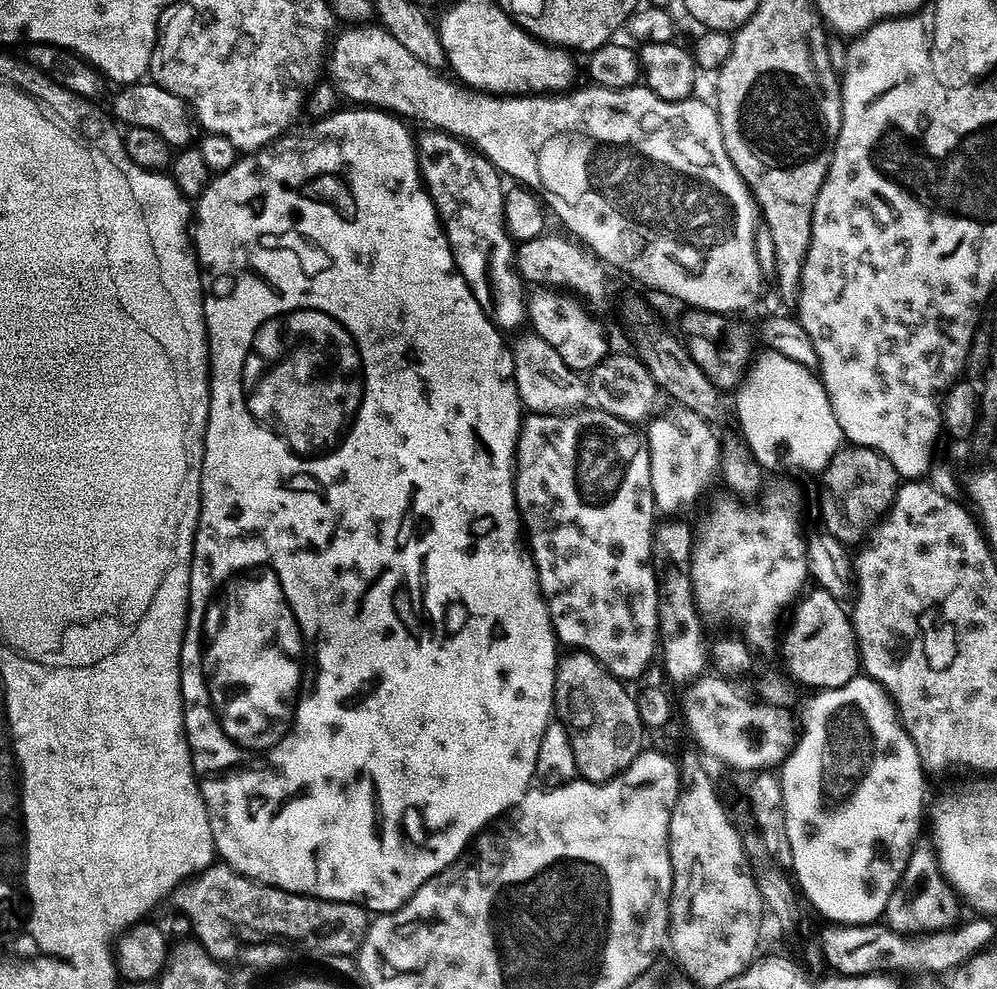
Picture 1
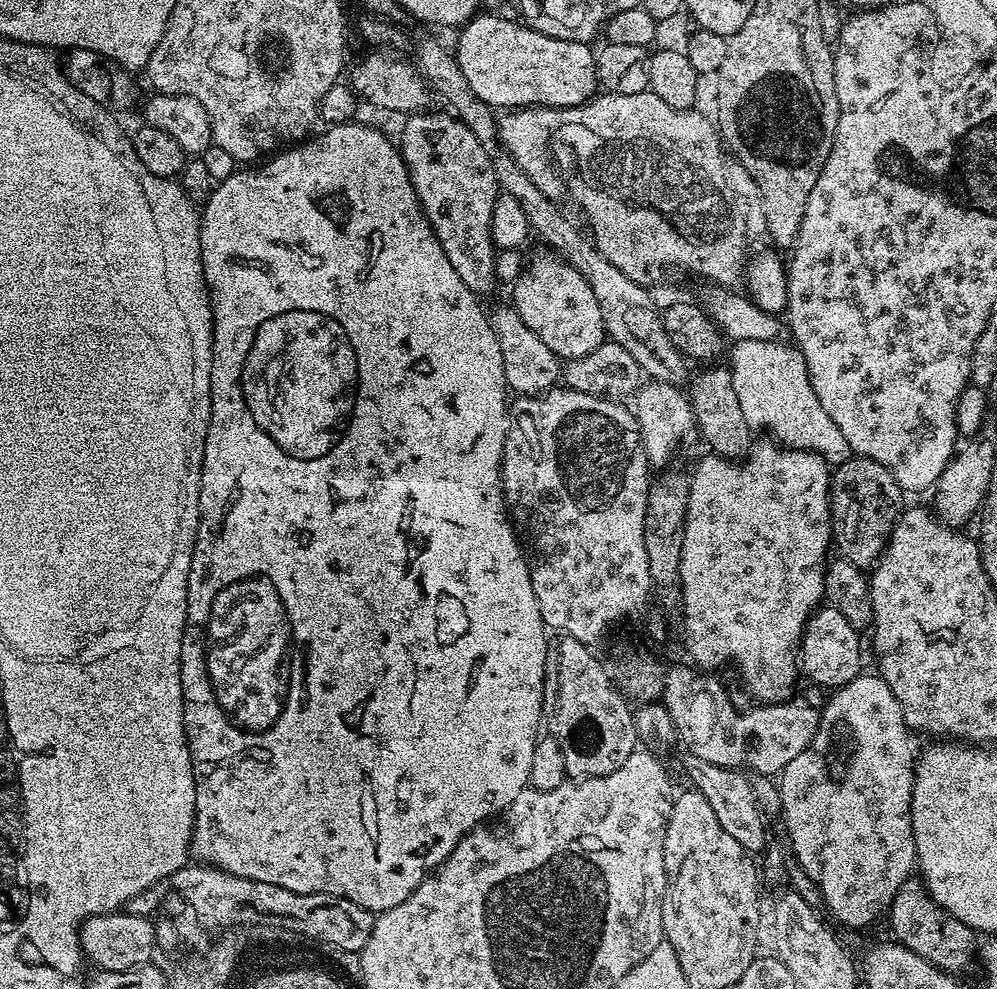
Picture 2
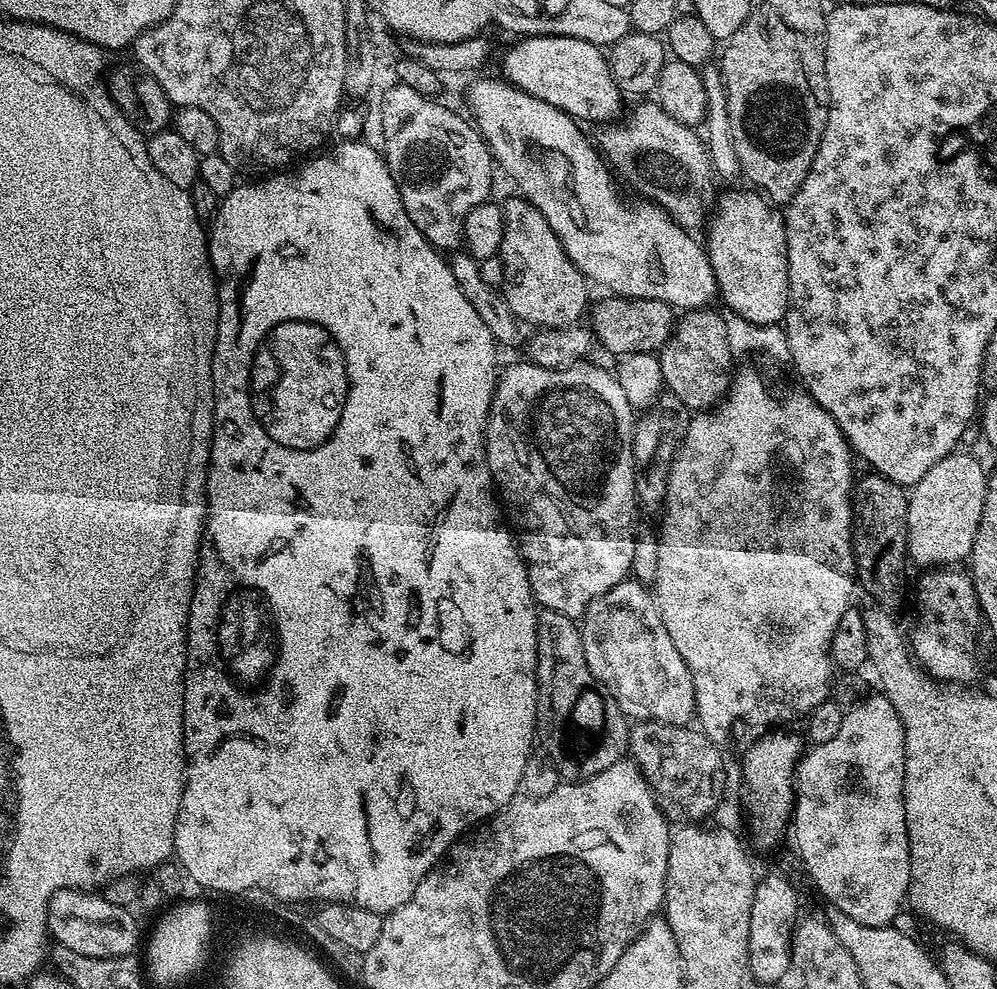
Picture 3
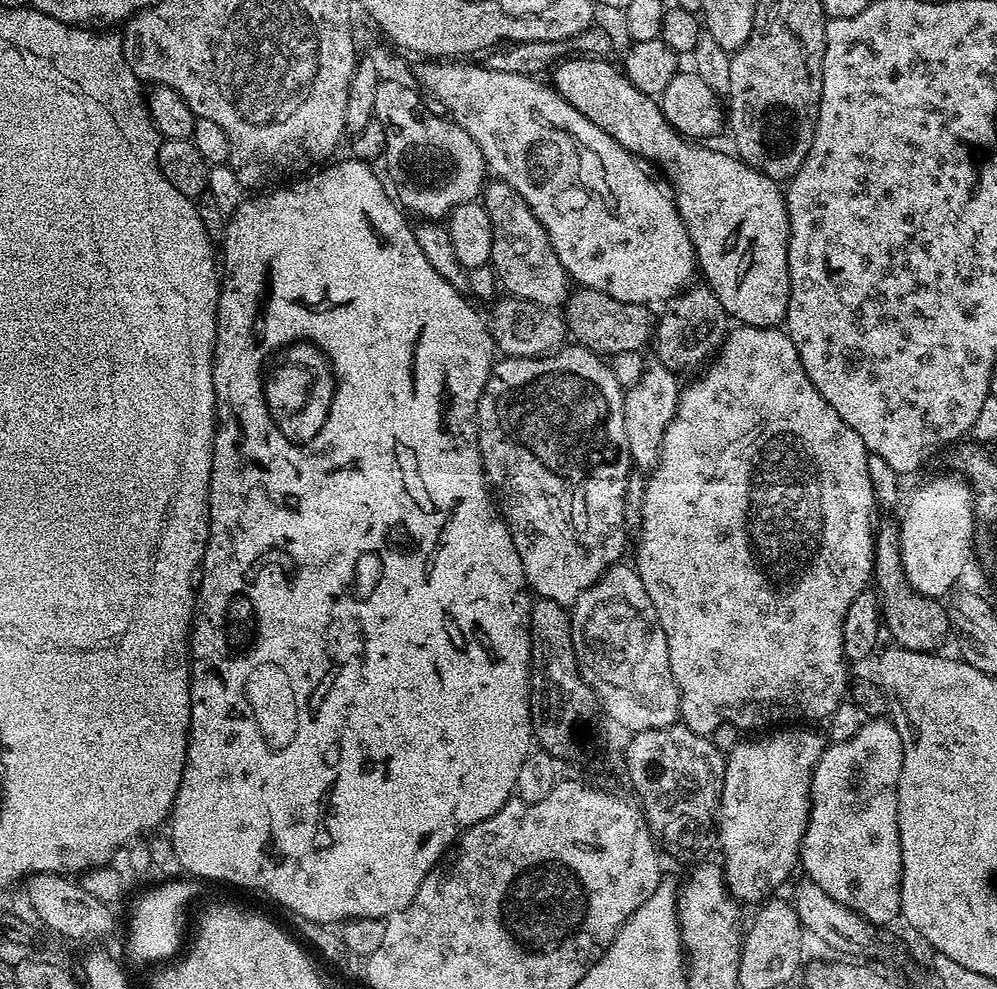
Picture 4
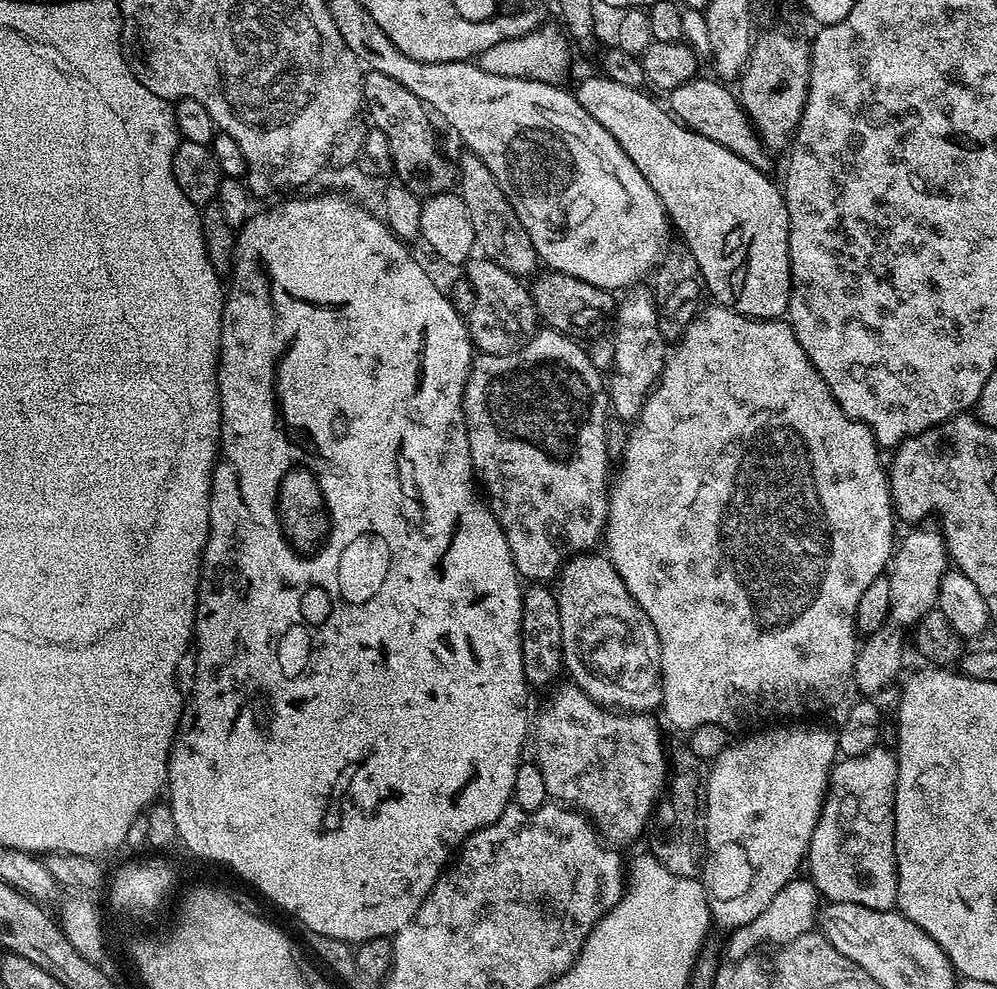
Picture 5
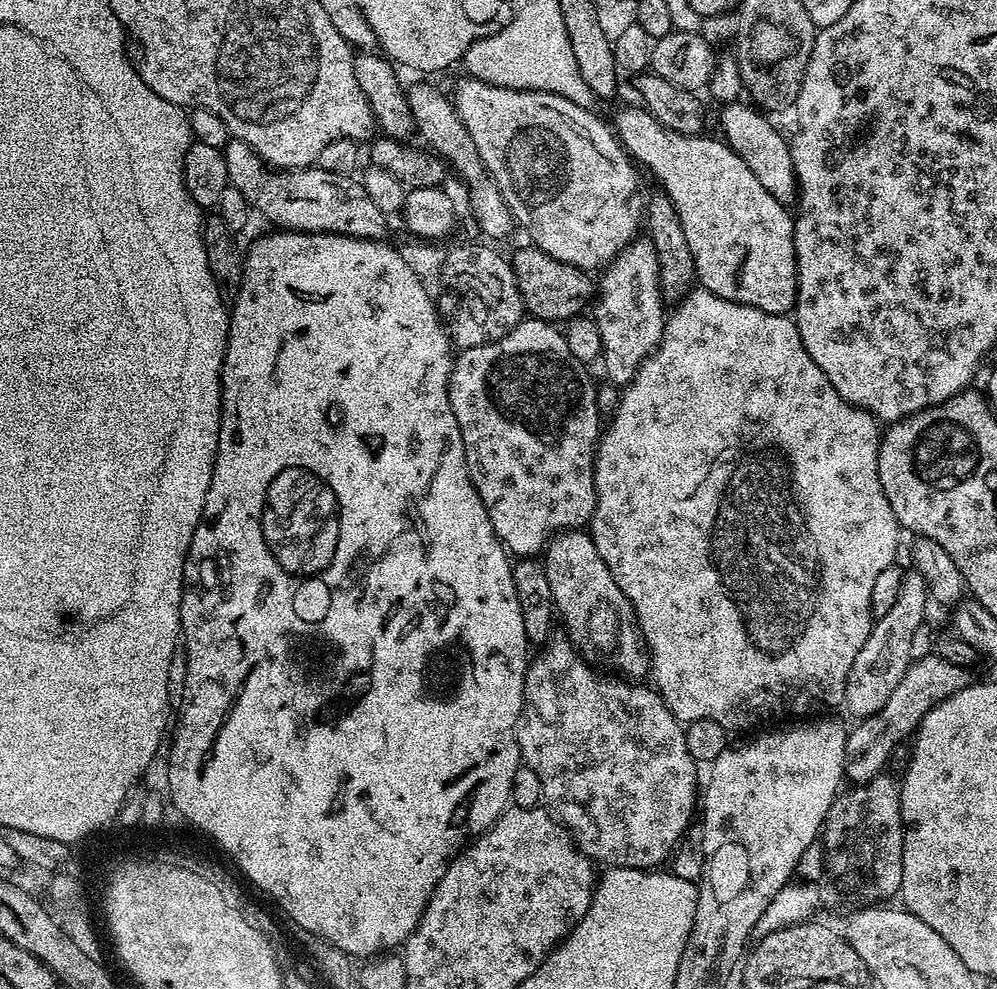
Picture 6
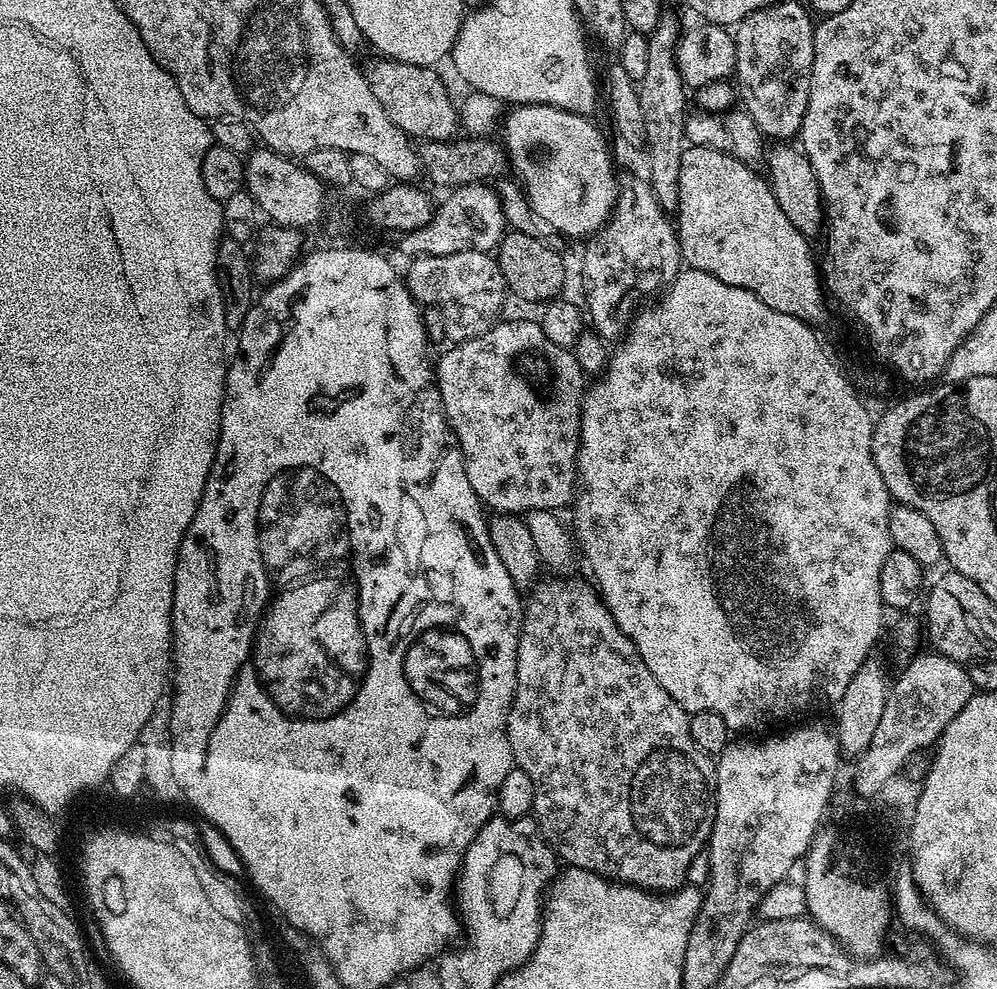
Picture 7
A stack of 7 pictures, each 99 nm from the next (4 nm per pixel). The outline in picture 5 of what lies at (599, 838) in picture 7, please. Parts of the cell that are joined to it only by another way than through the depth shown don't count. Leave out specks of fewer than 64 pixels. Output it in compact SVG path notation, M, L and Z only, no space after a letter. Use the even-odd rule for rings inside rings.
M573 682L561 683L551 689L552 697L540 708L540 713L534 716L534 740L536 736L536 756L534 762L542 770L542 776L546 778L546 790L553 801L559 802L567 807L574 808L578 812L584 813L597 829L602 833L605 841L613 845L628 844L631 840L636 840L644 832L644 827L648 824L648 819L653 819L654 813L665 795L668 781L670 779L670 756L664 753L664 740L660 737L660 728L656 725L655 715L648 712L609 710L607 707L596 703Z

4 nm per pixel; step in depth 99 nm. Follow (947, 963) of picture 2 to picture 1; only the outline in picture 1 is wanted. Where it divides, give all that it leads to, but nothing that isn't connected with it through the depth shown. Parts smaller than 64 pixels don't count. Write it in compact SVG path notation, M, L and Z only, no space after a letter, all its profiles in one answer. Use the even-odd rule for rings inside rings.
M917 843L912 849L906 870L897 882L896 888L884 907L883 919L896 932L919 934L922 932L942 932L957 923L956 900L958 893L940 868L937 850L931 843Z

